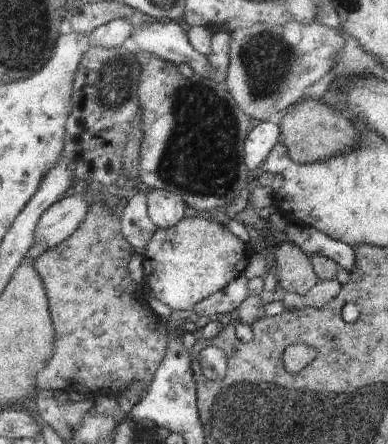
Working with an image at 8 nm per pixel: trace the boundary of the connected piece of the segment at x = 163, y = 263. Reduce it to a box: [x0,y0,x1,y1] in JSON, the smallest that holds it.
[143,217,252,311]

